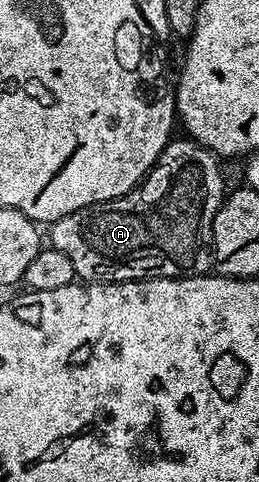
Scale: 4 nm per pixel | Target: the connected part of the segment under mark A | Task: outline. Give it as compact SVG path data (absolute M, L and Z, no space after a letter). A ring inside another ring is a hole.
M181 136L175 140L169 141L168 147L158 156L156 165L148 171L143 182L137 189L132 190L129 194L124 194L121 198L115 198L109 202L99 202L93 206L86 208L78 208L74 212L70 212L66 216L62 216L58 221L51 223L52 242L51 249L58 252L66 252L66 256L70 256L70 264L74 264L74 272L77 279L83 280L85 283L94 282L134 282L141 278L182 278L185 276L204 276L213 269L214 259L212 257L212 225L214 224L214 216L218 212L220 203L226 197L226 189L224 190L224 178L220 175L220 166L217 155L207 150L205 146L199 146L198 143L189 140L187 137Z

